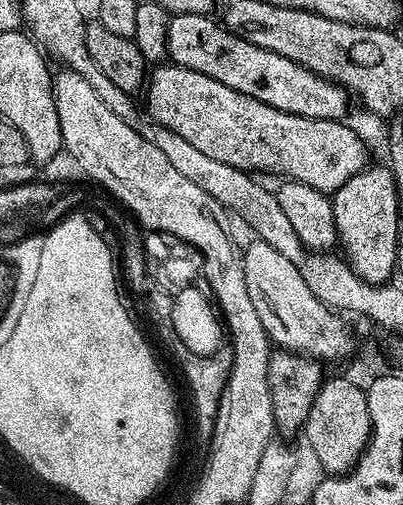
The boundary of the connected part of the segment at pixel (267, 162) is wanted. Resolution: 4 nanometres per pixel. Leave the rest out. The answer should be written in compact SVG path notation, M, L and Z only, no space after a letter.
M160 65L151 72L150 78L146 83L146 96L148 95L148 108L146 107L146 114L153 123L162 125L166 129L170 129L174 133L178 133L178 137L183 139L190 145L195 147L202 153L206 153L206 157L214 157L214 161L222 161L231 167L237 167L240 171L247 171L249 173L260 173L256 171L273 171L276 175L284 175L280 177L287 177L289 180L297 183L305 183L314 189L331 193L337 191L342 185L346 185L346 181L350 181L350 177L354 177L354 173L363 171L365 167L369 166L370 159L368 159L368 151L364 148L364 143L360 140L360 135L352 127L347 127L347 122L339 119L307 119L301 115L291 115L285 111L274 109L270 105L266 105L262 101L258 101L249 95L238 93L238 89L230 89L230 85L222 85L222 81L214 81L214 77L206 77L206 73L198 73L194 69L186 69L185 67L178 67L175 65Z

